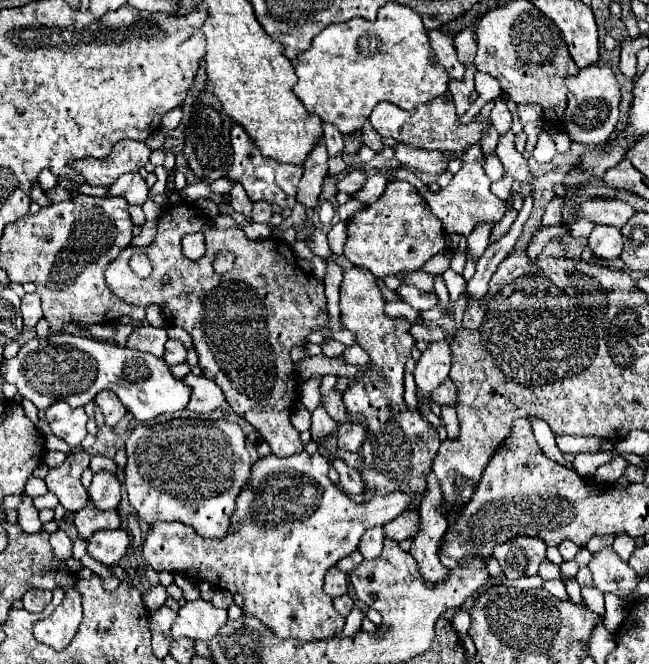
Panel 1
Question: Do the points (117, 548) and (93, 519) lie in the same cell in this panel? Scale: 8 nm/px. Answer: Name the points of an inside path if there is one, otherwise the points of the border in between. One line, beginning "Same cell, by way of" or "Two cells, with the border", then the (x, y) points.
Two cells, with the border (87, 541), (95, 532), (97, 532), (97, 530), (120, 529)

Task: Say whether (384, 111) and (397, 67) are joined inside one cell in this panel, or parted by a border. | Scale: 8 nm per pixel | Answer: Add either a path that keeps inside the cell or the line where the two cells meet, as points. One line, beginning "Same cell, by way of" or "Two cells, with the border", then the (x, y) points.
Two cells, with the border (369, 119), (379, 102), (392, 102), (403, 110), (412, 110), (419, 106), (419, 104), (426, 104), (438, 97), (443, 97)

